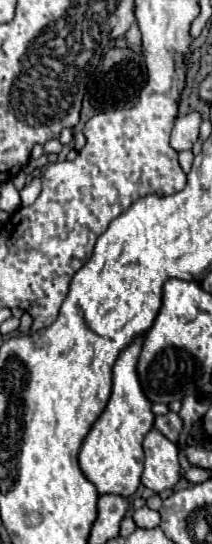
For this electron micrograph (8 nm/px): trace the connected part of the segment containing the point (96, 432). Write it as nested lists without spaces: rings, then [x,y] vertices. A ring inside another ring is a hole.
[[[138,337],[128,349],[122,351],[114,365],[114,377],[112,377],[112,395],[102,411],[102,415],[94,421],[90,433],[84,437],[78,463],[84,473],[84,477],[94,483],[98,495],[120,495],[130,497],[136,493],[140,485],[142,475],[142,463],[144,463],[144,451],[142,441],[144,435],[154,425],[154,413],[150,409],[150,401],[144,397],[138,373],[136,373],[136,361],[140,355],[142,337]]]

